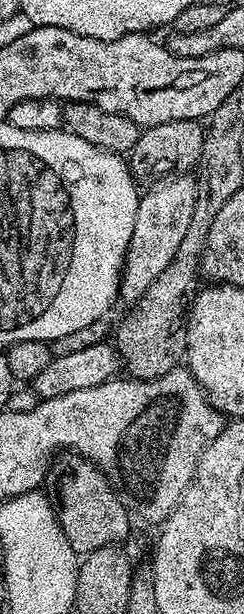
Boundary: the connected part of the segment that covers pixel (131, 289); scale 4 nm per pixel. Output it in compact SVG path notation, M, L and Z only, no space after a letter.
M181 172L176 176L166 176L154 181L149 191L142 193L137 199L135 212L135 228L131 232L129 247L125 253L125 263L121 269L120 301L126 304L137 302L159 280L163 268L175 260L175 252L179 252L179 244L195 212L197 199L197 180L192 173Z

